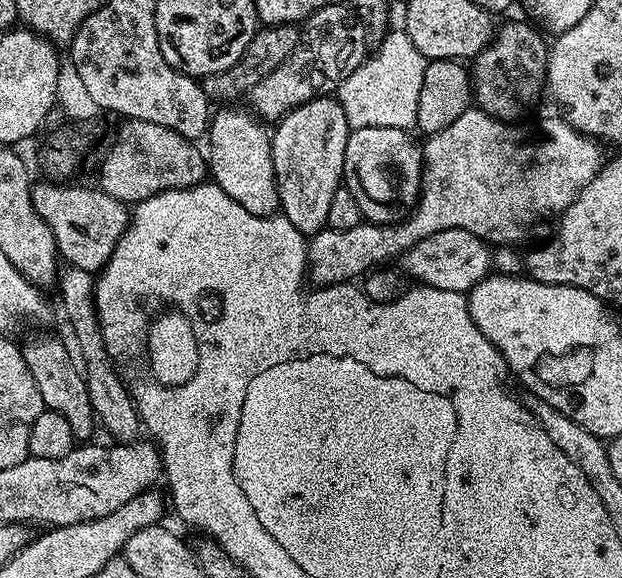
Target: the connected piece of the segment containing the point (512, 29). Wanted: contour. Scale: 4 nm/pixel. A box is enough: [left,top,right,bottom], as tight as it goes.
[471,22,550,121]

